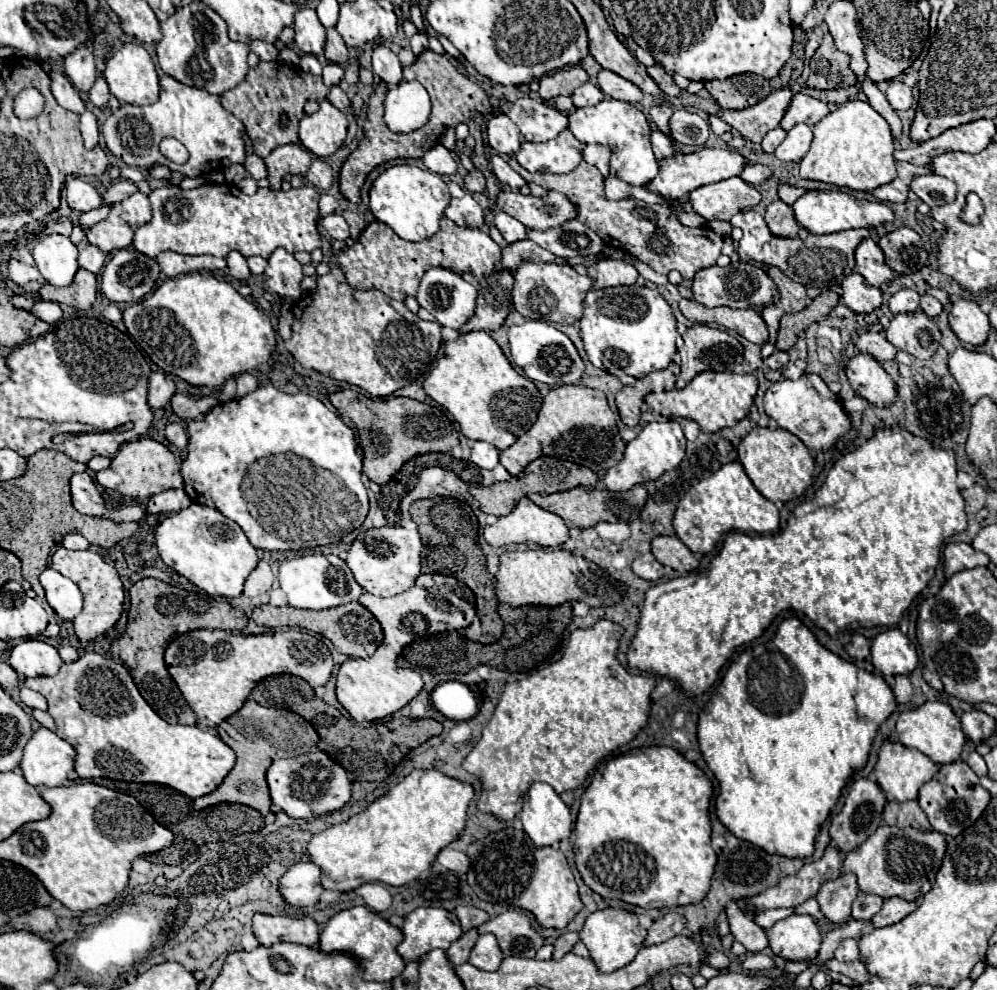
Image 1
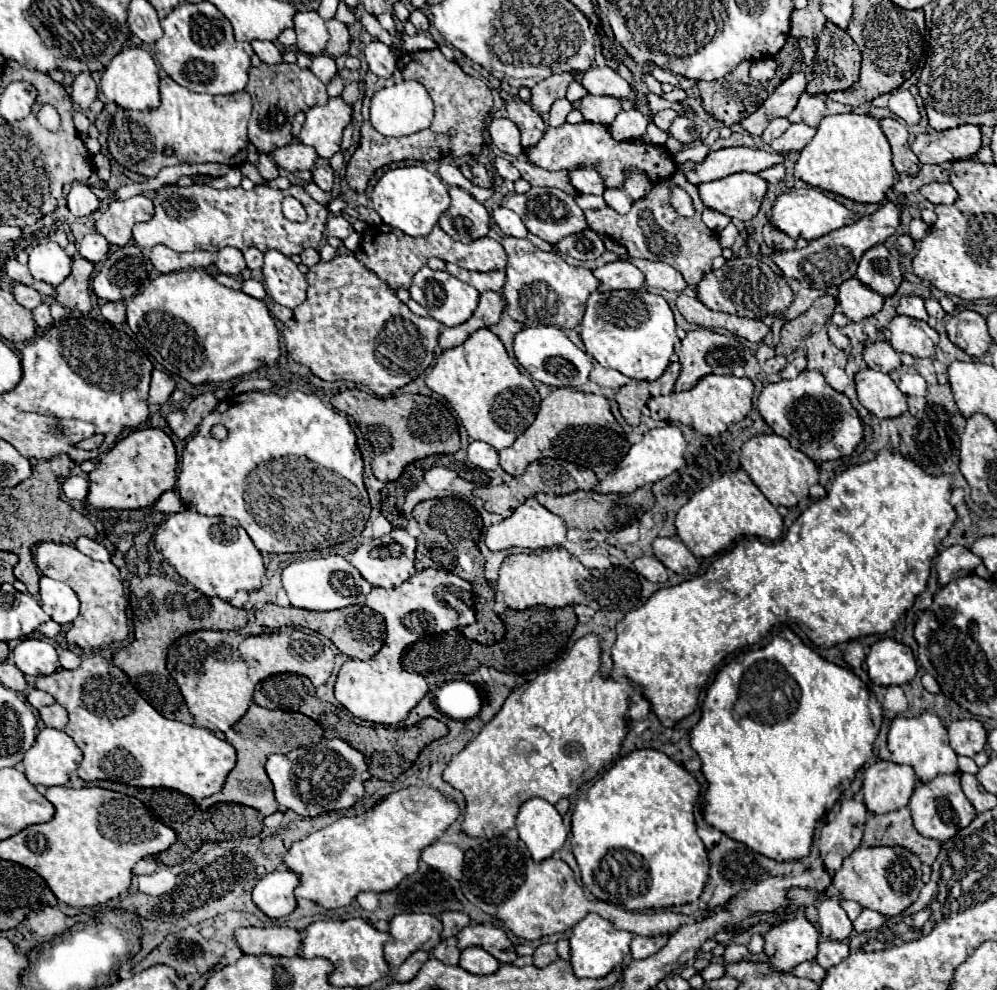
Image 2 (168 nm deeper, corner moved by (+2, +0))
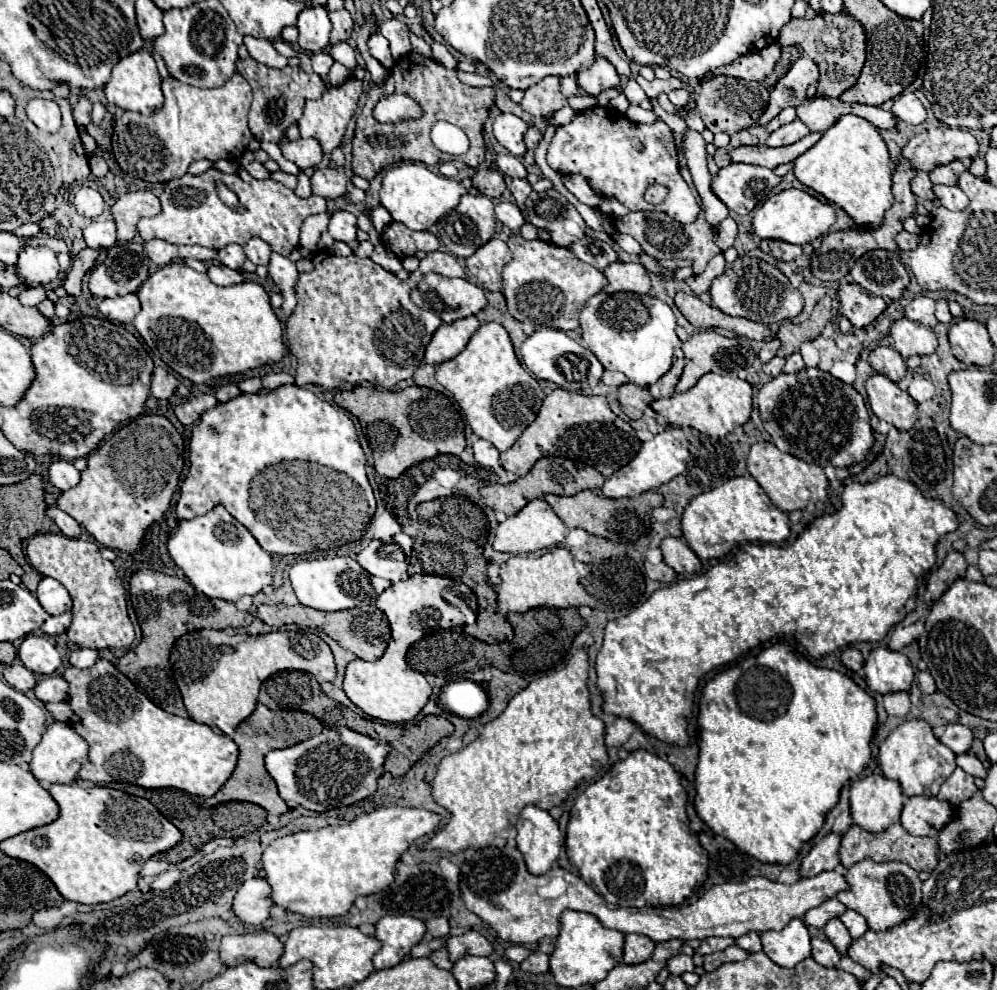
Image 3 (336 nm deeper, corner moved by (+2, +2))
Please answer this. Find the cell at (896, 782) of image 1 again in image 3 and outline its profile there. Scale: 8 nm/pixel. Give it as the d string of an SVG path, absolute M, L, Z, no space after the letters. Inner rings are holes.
M870 774L850 786L850 814L856 826L866 832L884 832L888 826L900 822L900 812L904 806L904 794L896 780L886 780L882 774Z

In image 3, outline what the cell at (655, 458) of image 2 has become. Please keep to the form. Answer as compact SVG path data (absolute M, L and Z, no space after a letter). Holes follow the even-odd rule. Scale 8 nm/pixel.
M670 428L664 430L660 434L656 434L650 442L644 442L640 452L634 456L634 460L630 464L626 464L624 468L620 468L618 472L612 474L612 478L608 478L602 486L602 494L606 498L634 498L640 496L642 492L648 492L652 488L658 488L666 482L670 482L672 478L676 478L678 474L684 472L686 462L690 458L688 452L688 440L686 434L680 428Z

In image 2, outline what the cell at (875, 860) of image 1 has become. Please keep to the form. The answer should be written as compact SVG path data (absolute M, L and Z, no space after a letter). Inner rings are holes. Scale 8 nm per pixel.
M860 846L844 858L842 868L834 874L834 888L842 894L842 898L856 900L864 908L890 918L916 902L922 888L922 868L924 864L920 858L902 846Z

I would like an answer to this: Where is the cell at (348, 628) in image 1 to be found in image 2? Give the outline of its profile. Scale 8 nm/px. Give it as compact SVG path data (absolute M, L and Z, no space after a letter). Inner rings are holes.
M266 604L264 608L256 610L256 622L268 628L288 628L288 626L300 626L300 628L310 628L314 632L322 632L326 638L330 638L334 642L334 646L350 656L350 658L358 658L358 660L370 660L384 644L386 640L386 626L384 626L384 618L374 612L368 606L346 606L340 610L332 610L332 612L312 612L312 610L300 610L294 606L288 608L280 608L276 604Z

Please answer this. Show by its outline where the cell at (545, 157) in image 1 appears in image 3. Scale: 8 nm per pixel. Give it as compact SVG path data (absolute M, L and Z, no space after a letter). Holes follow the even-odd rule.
M594 106L582 110L570 124L556 128L554 138L548 144L546 160L550 168L554 168L560 174L582 174L600 196L616 198L630 210L666 212L682 224L690 224L700 212L692 190L678 172L678 156L672 130L662 120L656 120L652 124L630 124L626 122L624 114L620 114L612 106ZM650 184L668 186L670 192L664 204L654 206L644 200L644 190Z

